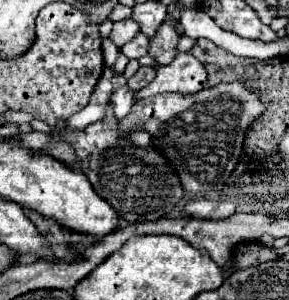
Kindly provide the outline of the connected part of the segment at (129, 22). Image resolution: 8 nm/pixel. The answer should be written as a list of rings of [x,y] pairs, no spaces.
[[[123,19],[123,21],[113,23],[113,31],[111,31],[109,37],[113,39],[113,43],[115,43],[117,47],[123,47],[123,45],[129,43],[137,33],[139,33],[137,21],[133,21],[133,19]]]

